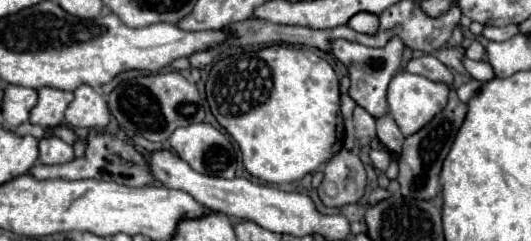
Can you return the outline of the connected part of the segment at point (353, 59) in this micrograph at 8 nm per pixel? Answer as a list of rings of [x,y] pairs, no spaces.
[[[393,37],[383,49],[371,49],[371,47],[365,47],[365,45],[359,45],[359,43],[351,43],[351,41],[345,41],[345,39],[333,41],[331,53],[341,63],[345,63],[347,69],[349,69],[349,77],[351,77],[349,95],[351,95],[351,99],[359,107],[363,107],[369,115],[373,115],[375,119],[387,115],[387,85],[389,85],[389,81],[393,79],[393,75],[399,69],[403,49],[405,49],[405,45],[401,43],[399,37]]]

